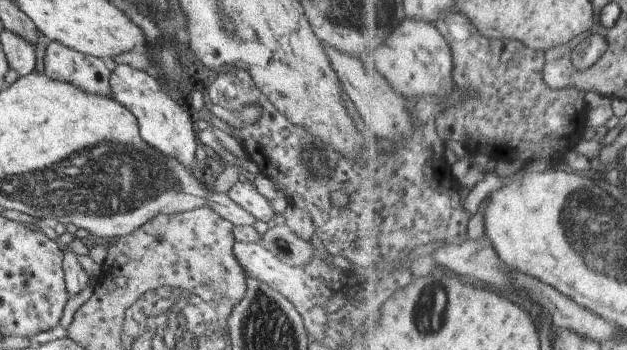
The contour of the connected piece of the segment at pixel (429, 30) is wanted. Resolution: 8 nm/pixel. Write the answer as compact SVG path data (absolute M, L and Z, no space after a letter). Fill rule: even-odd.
M404 17L399 25L377 46L362 51L359 59L368 71L382 73L389 83L404 97L444 96L454 90L455 79L452 70L455 67L453 51L445 35L433 22Z

